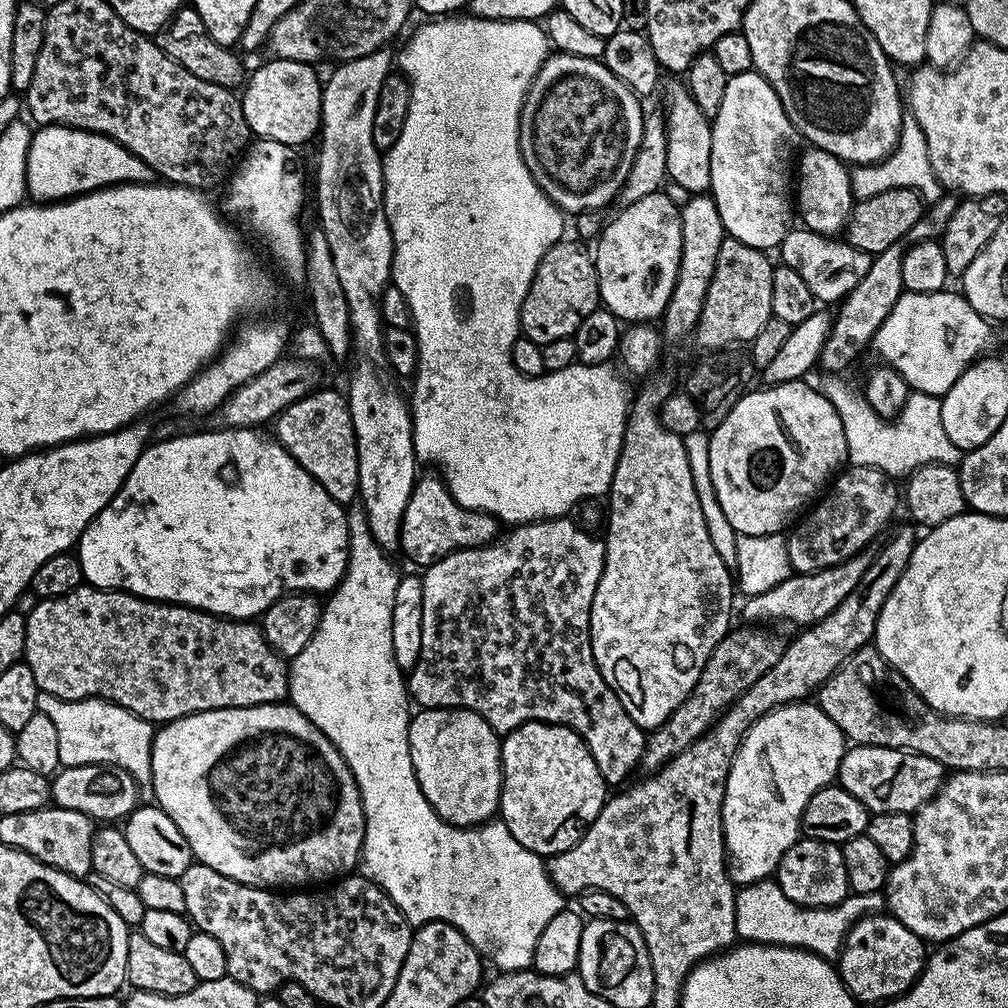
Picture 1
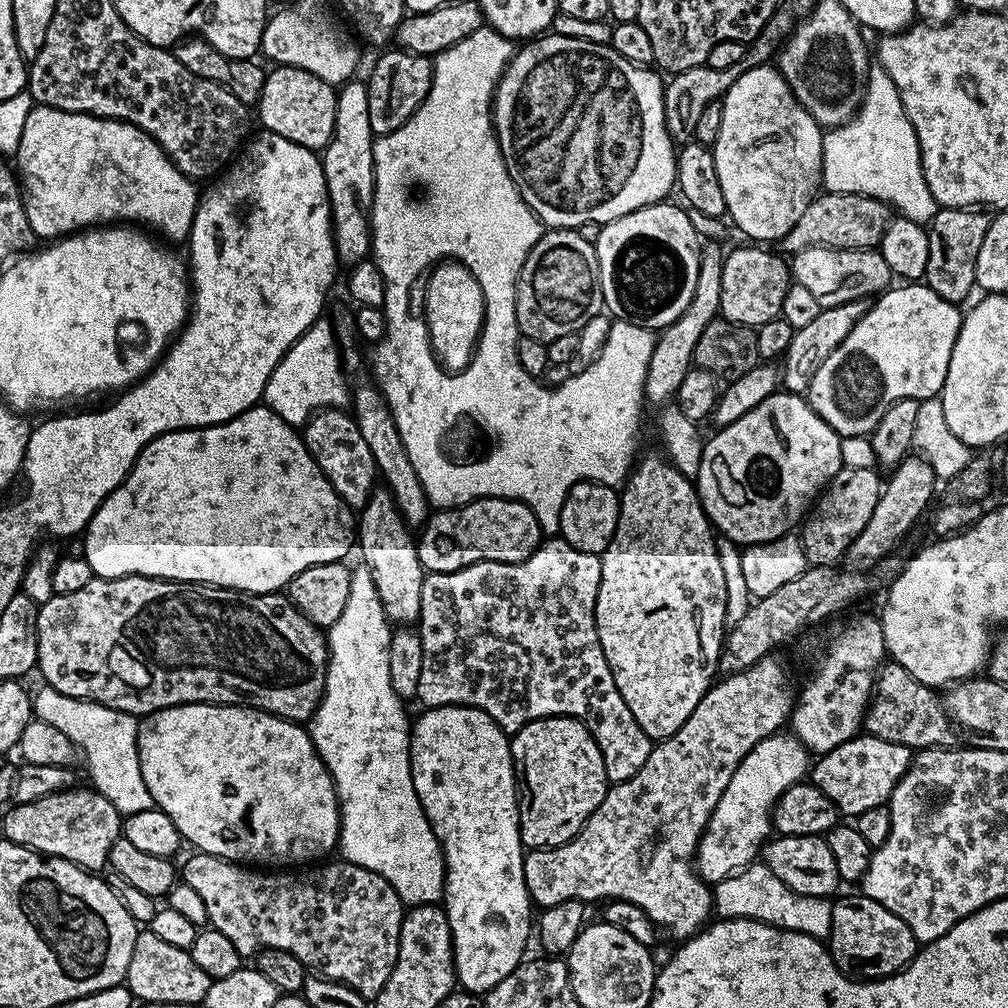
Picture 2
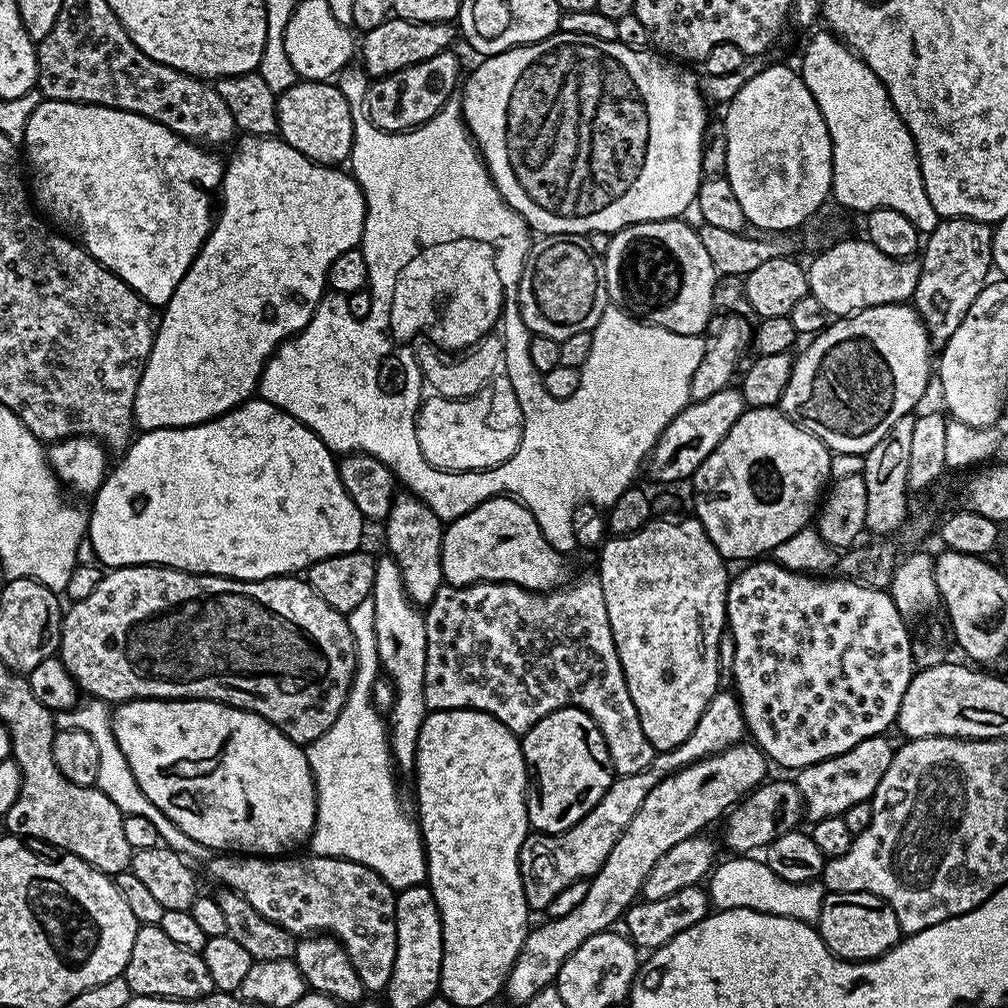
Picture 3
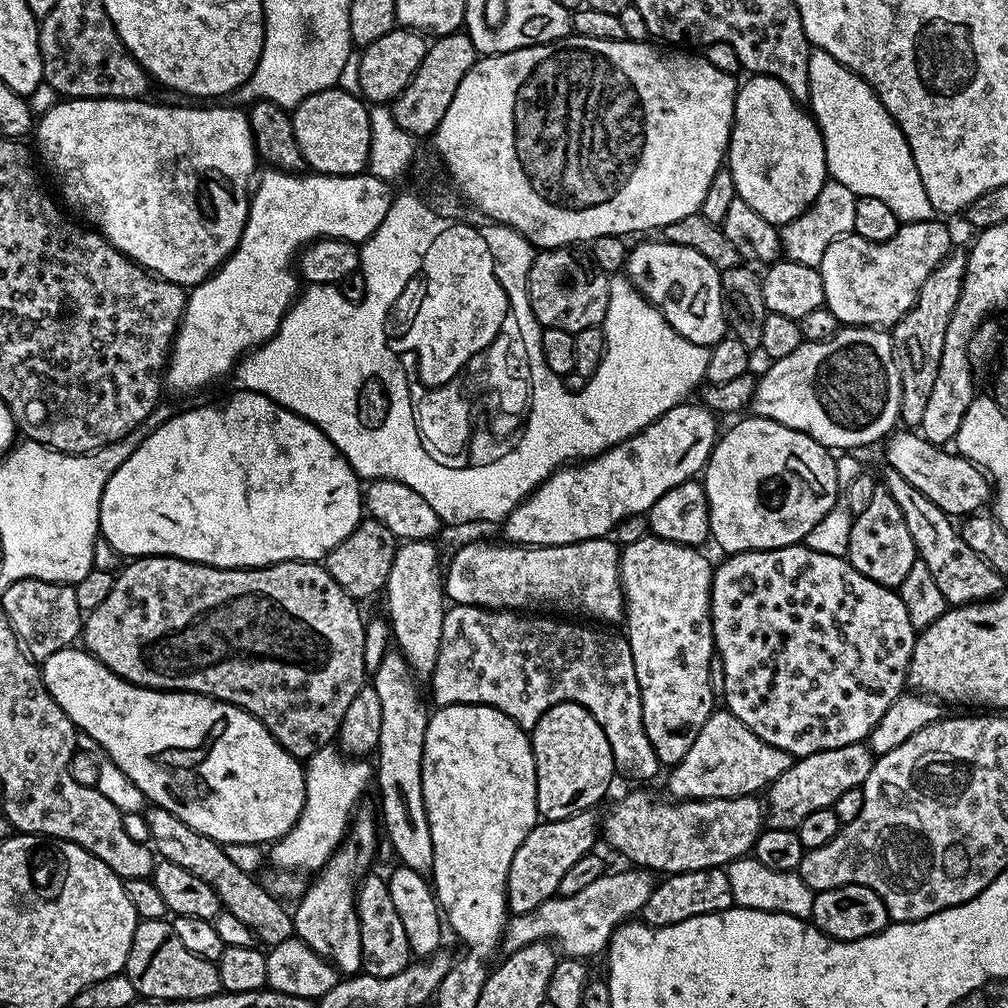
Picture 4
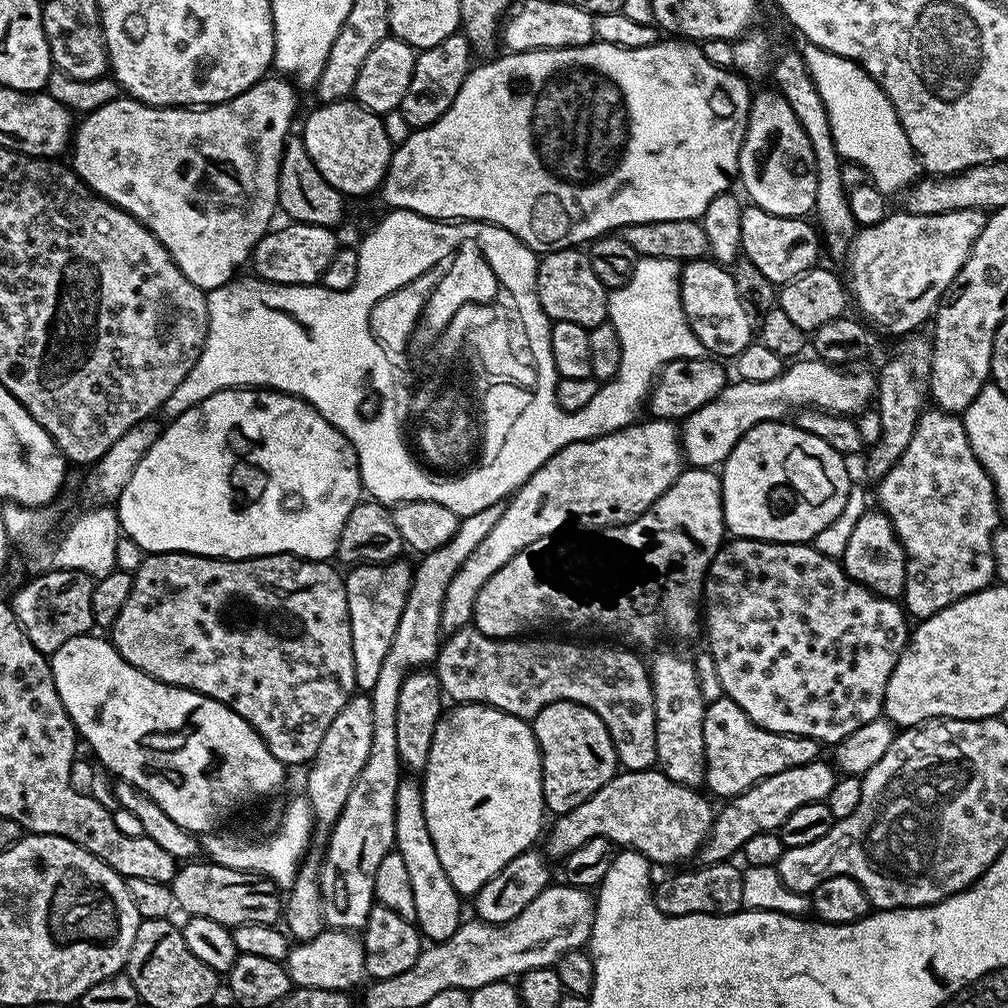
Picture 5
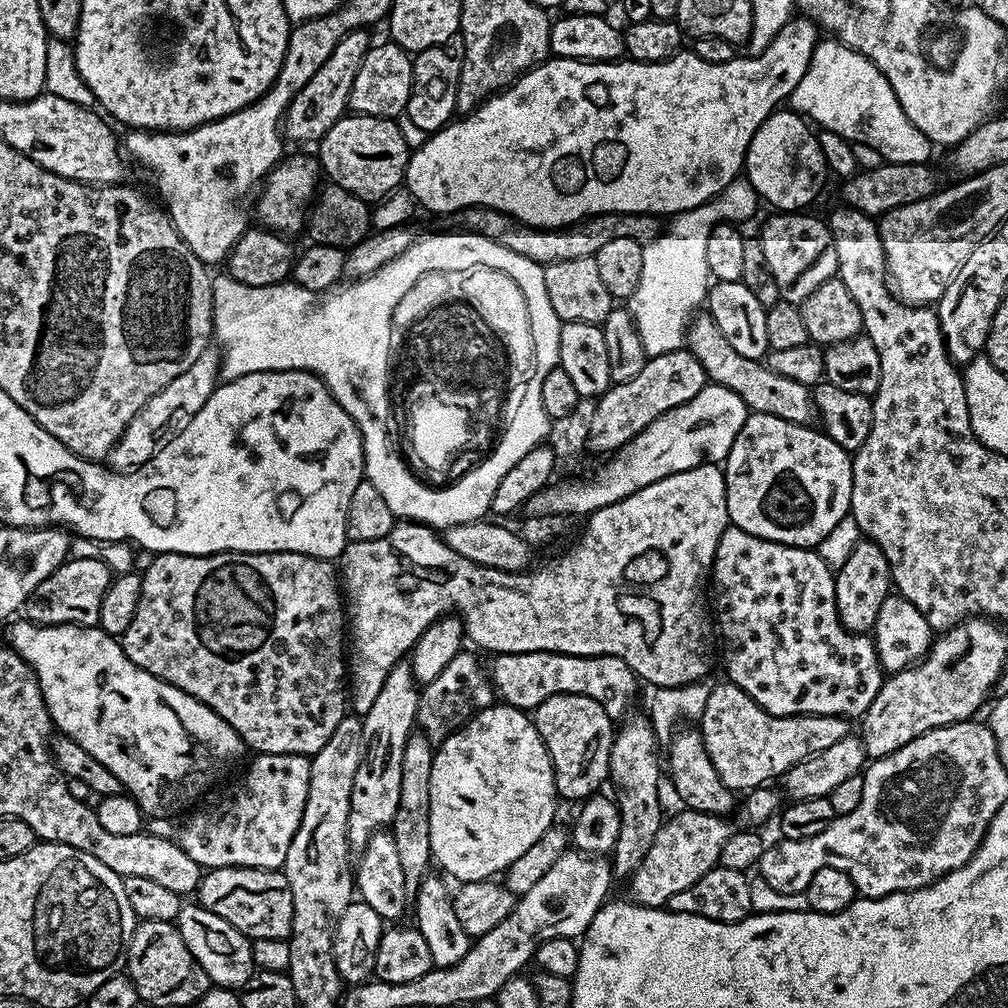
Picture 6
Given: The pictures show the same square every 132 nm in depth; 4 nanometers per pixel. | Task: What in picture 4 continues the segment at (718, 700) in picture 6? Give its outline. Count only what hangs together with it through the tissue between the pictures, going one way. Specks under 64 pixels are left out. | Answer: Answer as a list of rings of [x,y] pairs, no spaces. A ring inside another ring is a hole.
[[[716,710],[694,738],[694,746],[669,771],[667,795],[676,800],[713,800],[760,794],[790,770],[793,759],[786,750],[758,738],[733,712]]]

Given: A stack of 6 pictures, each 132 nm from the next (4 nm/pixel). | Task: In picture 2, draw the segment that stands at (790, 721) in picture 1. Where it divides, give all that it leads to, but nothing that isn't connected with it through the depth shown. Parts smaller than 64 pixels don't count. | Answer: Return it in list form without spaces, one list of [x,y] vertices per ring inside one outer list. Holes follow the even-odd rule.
[[[791,734],[767,736],[742,758],[738,770],[734,770],[734,778],[730,778],[730,786],[726,786],[722,798],[718,798],[718,806],[714,806],[696,847],[694,867],[708,885],[714,886],[727,876],[741,872],[761,855],[761,849],[773,831],[772,810],[778,798],[790,790],[790,786],[801,783],[809,772],[810,753]]]

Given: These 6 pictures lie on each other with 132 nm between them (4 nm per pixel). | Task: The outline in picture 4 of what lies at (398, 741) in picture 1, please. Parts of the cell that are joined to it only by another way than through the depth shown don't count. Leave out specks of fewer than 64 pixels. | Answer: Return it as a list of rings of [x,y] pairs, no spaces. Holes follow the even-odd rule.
[[[329,746],[307,757],[303,769],[302,814],[296,825],[282,839],[271,845],[270,851],[272,860],[276,863],[273,865],[277,869],[312,874],[324,867],[344,839],[350,817],[357,807],[356,799],[373,783],[374,768],[367,759],[349,758],[335,747]]]

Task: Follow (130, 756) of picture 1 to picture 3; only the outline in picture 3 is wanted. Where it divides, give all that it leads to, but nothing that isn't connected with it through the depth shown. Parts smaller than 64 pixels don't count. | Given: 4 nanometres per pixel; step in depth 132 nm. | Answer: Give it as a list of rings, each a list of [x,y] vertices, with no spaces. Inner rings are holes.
[[[88,702],[85,708],[81,706],[73,707],[71,710],[64,710],[59,713],[58,720],[61,725],[77,728],[86,734],[90,734],[90,738],[94,738],[94,743],[98,745],[98,758],[100,765],[98,766],[98,778],[95,787],[99,788],[102,794],[106,794],[106,798],[110,798],[110,802],[114,802],[114,806],[118,806],[118,810],[123,812],[125,816],[137,816],[138,818],[147,818],[158,830],[161,841],[167,847],[180,853],[181,856],[189,861],[207,862],[212,859],[213,849],[204,848],[198,842],[194,842],[194,838],[190,838],[181,828],[174,822],[170,822],[170,818],[166,818],[166,814],[162,814],[162,810],[158,810],[158,806],[154,806],[154,802],[150,802],[150,798],[146,798],[146,794],[142,794],[142,790],[138,786],[138,782],[134,778],[134,774],[130,770],[130,766],[126,762],[126,758],[116,739],[112,733],[112,721],[110,712],[103,703]]]

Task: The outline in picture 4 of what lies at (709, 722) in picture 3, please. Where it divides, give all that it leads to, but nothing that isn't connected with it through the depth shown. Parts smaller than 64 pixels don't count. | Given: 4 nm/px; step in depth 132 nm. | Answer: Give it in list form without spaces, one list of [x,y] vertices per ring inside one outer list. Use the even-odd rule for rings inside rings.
[[[595,811],[579,812],[570,818],[561,820],[544,820],[537,823],[535,828],[518,846],[514,854],[514,862],[510,862],[508,881],[506,882],[506,898],[508,910],[512,916],[521,916],[542,902],[552,899],[560,891],[560,883],[566,875],[566,870],[578,862],[578,858],[589,855],[592,848],[598,844],[598,816]]]

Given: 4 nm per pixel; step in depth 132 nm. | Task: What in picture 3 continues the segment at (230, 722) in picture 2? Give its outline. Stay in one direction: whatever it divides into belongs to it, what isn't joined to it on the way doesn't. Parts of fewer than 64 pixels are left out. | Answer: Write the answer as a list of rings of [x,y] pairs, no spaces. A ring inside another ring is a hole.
[[[134,700],[123,701],[117,712],[111,713],[112,733],[122,750],[142,794],[170,818],[170,822],[177,824],[181,830],[194,842],[204,848],[213,850],[235,850],[240,854],[255,854],[275,858],[288,853],[300,843],[307,841],[316,825],[316,783],[312,780],[312,771],[308,765],[307,751],[301,745],[294,743],[282,730],[278,730],[266,718],[248,712],[244,708],[231,708],[228,704],[219,704],[216,700]]]

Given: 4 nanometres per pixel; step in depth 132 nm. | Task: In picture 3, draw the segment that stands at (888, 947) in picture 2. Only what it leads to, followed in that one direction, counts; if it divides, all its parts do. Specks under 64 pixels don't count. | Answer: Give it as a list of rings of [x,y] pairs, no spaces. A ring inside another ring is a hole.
[[[828,892],[822,902],[818,931],[828,951],[842,960],[876,960],[902,939],[894,910],[881,896],[869,892]]]

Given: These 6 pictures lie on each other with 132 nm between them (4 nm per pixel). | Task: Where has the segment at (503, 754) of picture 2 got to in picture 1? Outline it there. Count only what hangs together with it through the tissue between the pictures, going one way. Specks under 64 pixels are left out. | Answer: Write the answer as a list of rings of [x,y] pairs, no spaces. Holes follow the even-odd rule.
[[[426,708],[417,713],[408,722],[410,758],[432,809],[458,828],[491,821],[500,807],[501,737],[468,708]]]

